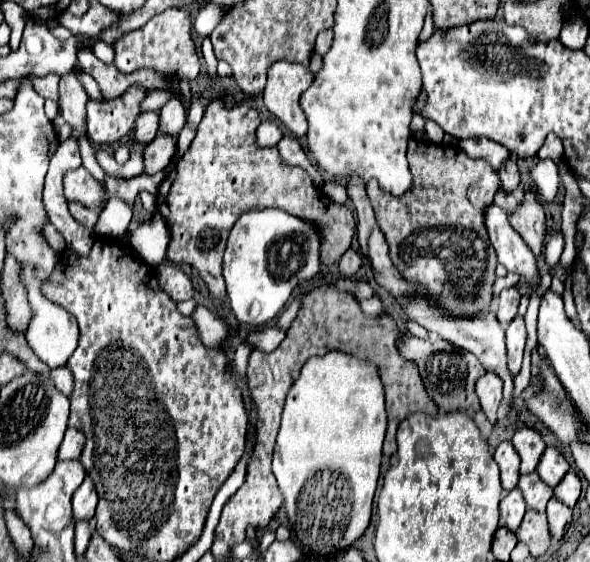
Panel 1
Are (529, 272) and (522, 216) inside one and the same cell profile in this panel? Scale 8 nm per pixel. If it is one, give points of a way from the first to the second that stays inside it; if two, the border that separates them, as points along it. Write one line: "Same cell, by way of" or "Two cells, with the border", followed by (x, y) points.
Two cells, with the border (508, 213), (509, 223), (511, 223), (511, 227), (516, 231), (516, 234), (518, 236), (521, 236), (521, 239), (525, 241), (527, 247), (536, 256)

